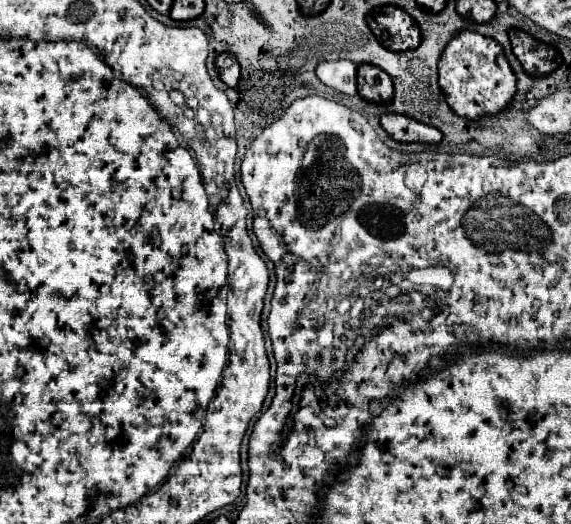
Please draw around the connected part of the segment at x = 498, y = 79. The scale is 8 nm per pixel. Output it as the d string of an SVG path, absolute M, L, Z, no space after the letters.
M459 30L445 46L439 60L439 86L447 104L459 116L477 120L501 112L517 90L515 74L497 40L469 30Z

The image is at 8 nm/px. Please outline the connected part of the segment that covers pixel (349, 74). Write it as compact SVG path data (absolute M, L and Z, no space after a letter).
M327 60L327 62L321 62L317 64L317 78L343 92L343 94L357 94L357 66L349 60Z

